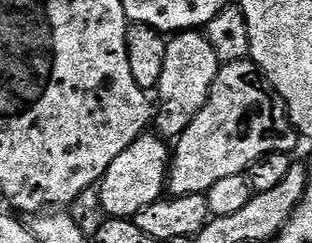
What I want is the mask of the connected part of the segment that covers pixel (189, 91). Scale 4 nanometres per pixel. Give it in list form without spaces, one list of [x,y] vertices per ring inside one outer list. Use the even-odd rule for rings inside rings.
[[[195,30],[171,35],[167,43],[166,64],[162,64],[162,76],[158,87],[160,111],[157,114],[155,111],[154,114],[154,130],[165,140],[175,140],[182,132],[186,132],[186,128],[190,128],[194,116],[202,112],[222,63],[214,48],[210,48],[208,38]]]

